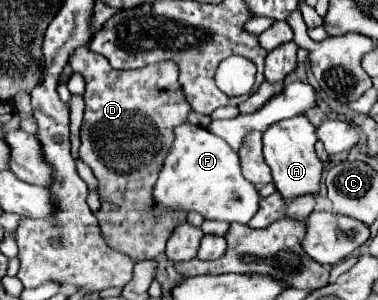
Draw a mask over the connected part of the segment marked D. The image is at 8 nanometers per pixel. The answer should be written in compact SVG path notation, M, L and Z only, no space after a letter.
M87 45L73 51L69 65L73 71L81 73L87 81L79 157L91 167L93 175L99 181L101 209L95 213L95 217L99 221L101 235L111 249L131 257L133 261L155 259L165 251L165 243L175 231L175 227L187 221L187 213L165 213L157 221L149 213L149 209L153 207L151 189L157 181L159 169L163 165L163 157L173 141L173 127L185 123L187 113L191 111L191 105L185 101L181 87L177 83L177 65L169 61L169 63L149 65L137 71L117 71L109 65L109 61L105 61L105 57L93 53Z

